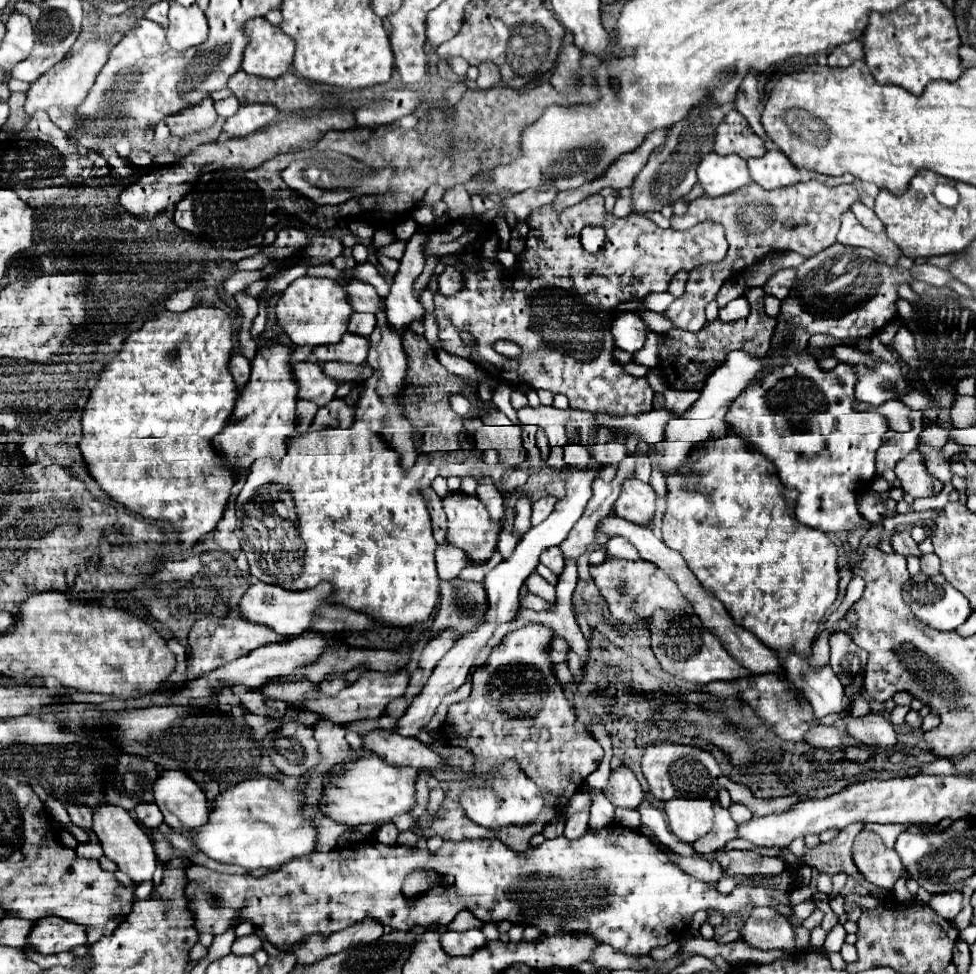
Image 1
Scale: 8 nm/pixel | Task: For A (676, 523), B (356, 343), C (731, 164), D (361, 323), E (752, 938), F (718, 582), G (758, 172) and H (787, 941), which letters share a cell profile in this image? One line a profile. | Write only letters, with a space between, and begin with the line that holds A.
A F
B
C
D
E H
G

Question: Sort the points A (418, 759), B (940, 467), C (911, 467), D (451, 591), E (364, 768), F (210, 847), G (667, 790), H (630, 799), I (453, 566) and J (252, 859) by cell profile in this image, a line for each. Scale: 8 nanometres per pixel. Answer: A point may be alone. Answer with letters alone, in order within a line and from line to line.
A
B
C
D
E
F J
G
H
I

